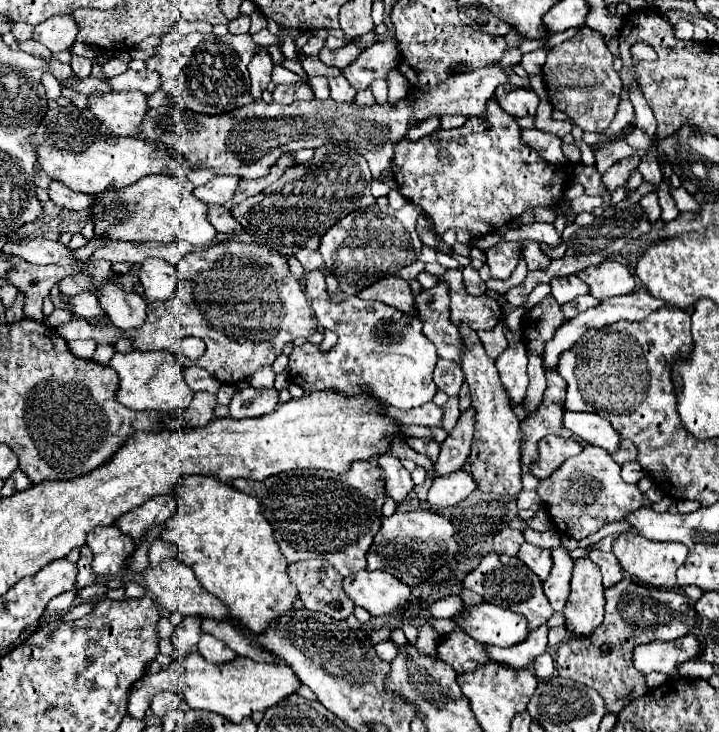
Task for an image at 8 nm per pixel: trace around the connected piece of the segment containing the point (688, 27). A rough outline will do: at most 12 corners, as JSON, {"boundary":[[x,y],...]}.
{"boundary":[[690,19],[674,25],[678,39],[692,39],[694,25]]}

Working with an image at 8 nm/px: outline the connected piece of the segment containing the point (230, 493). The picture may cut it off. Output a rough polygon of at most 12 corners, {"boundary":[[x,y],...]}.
{"boundary":[[182,479],[160,533],[254,635],[294,609],[258,499]]}

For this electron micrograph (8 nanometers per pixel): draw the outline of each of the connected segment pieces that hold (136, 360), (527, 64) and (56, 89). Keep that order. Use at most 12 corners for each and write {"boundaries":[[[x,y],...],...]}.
{"boundaries":[[[164,351],[114,353],[116,399],[174,415],[192,401]],[[546,49],[526,53],[520,65],[528,75],[540,75]],[[52,73],[42,75],[46,99],[60,97],[62,85]]]}

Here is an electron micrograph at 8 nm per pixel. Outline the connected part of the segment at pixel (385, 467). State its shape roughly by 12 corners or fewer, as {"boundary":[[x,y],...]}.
{"boundary":[[390,453],[376,463],[388,493],[400,503],[414,487],[410,473]]}

